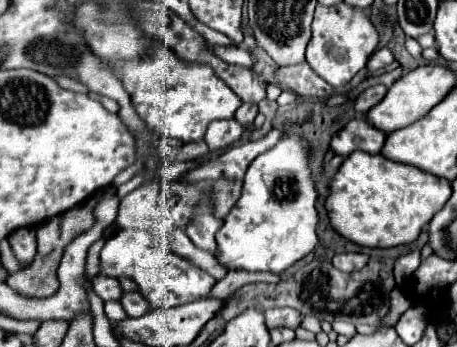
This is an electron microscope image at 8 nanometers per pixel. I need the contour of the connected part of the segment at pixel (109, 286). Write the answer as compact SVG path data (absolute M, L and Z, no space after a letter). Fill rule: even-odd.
M95 276L91 282L93 282L93 290L97 292L97 296L103 302L119 302L121 300L123 290L117 280L105 280L103 276Z

